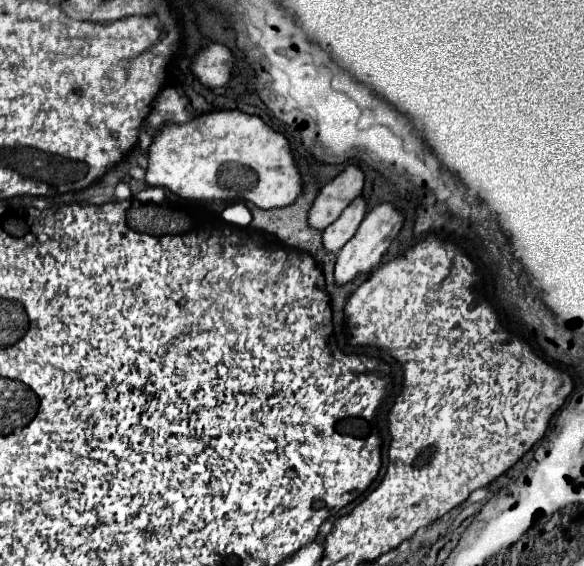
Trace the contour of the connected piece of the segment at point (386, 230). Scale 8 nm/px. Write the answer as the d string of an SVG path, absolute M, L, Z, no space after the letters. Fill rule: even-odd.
M380 203L372 211L368 211L368 215L360 223L356 235L338 253L336 271L334 271L336 283L344 285L344 283L352 281L360 271L372 271L380 263L382 255L386 253L386 249L390 247L394 237L400 233L404 221L406 221L406 215L400 209L396 209L392 203Z

